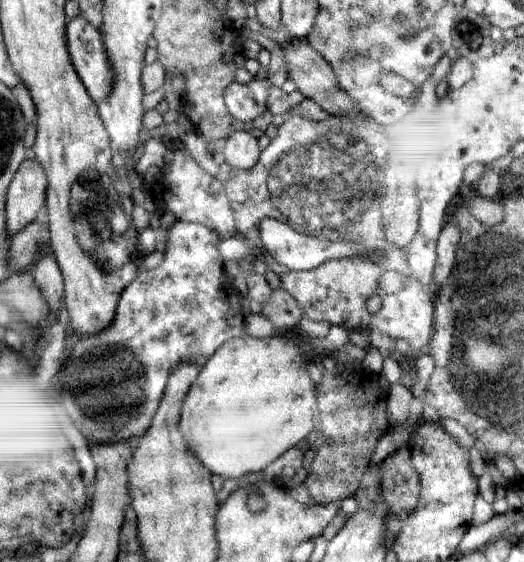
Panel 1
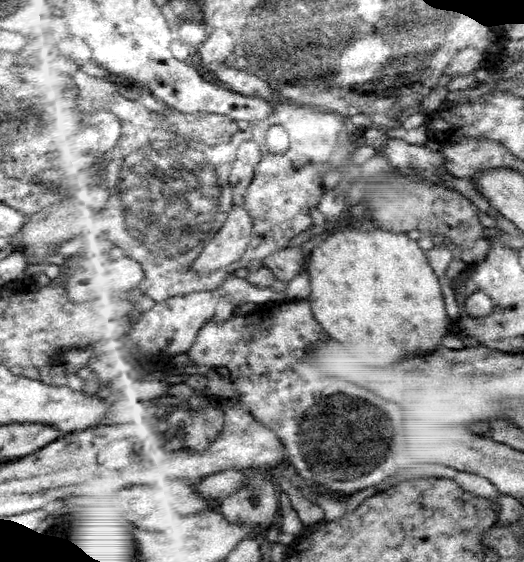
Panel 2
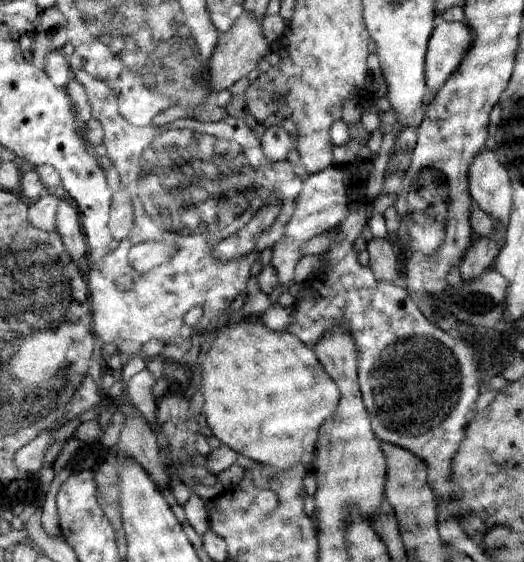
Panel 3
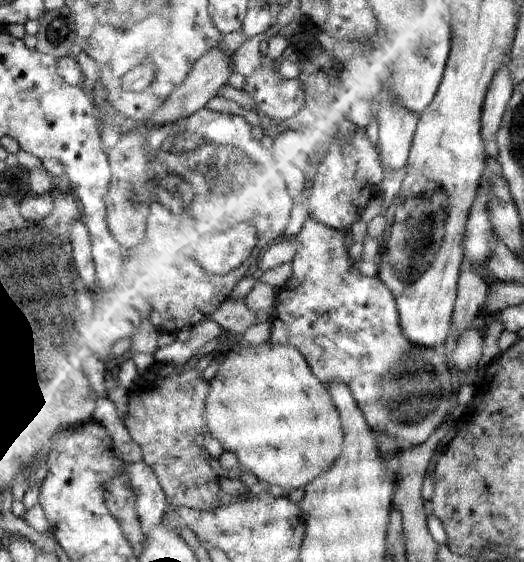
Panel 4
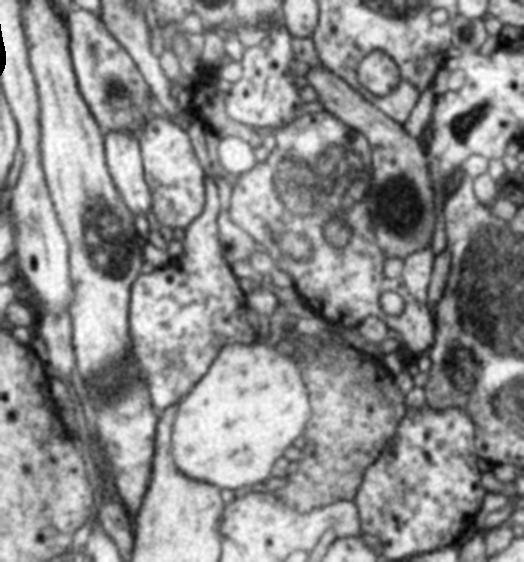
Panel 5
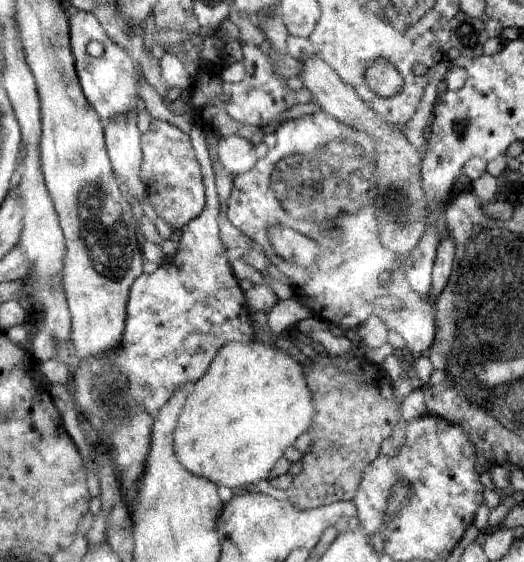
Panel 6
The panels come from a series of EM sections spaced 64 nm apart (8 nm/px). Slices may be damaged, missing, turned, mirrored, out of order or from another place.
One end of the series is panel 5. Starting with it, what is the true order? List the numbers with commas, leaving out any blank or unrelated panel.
5, 6, 4, 1, 2, 3

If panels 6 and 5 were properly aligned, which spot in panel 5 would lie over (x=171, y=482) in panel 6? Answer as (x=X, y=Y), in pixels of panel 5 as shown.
(x=171, y=482)

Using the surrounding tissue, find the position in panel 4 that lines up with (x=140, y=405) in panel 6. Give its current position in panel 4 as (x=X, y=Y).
(x=379, y=409)

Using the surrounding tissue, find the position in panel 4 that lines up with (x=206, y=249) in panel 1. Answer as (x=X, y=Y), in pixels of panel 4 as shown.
(x=313, y=253)

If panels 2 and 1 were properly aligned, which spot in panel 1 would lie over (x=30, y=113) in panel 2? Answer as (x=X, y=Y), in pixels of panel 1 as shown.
(x=408, y=26)

